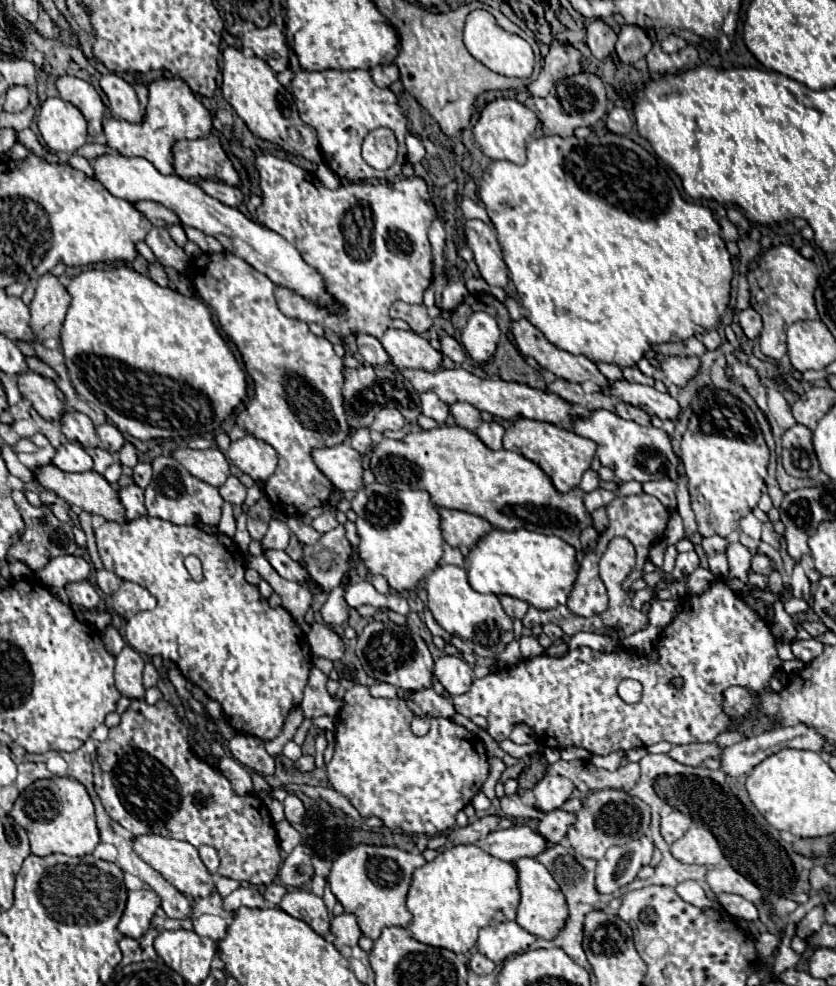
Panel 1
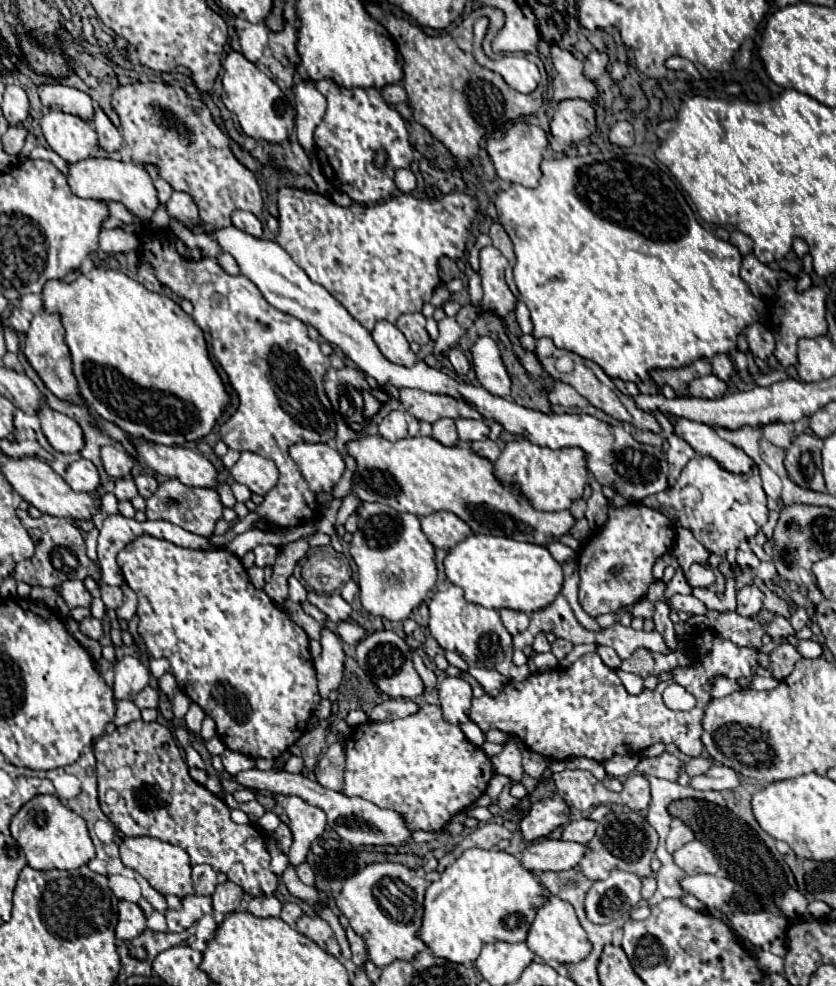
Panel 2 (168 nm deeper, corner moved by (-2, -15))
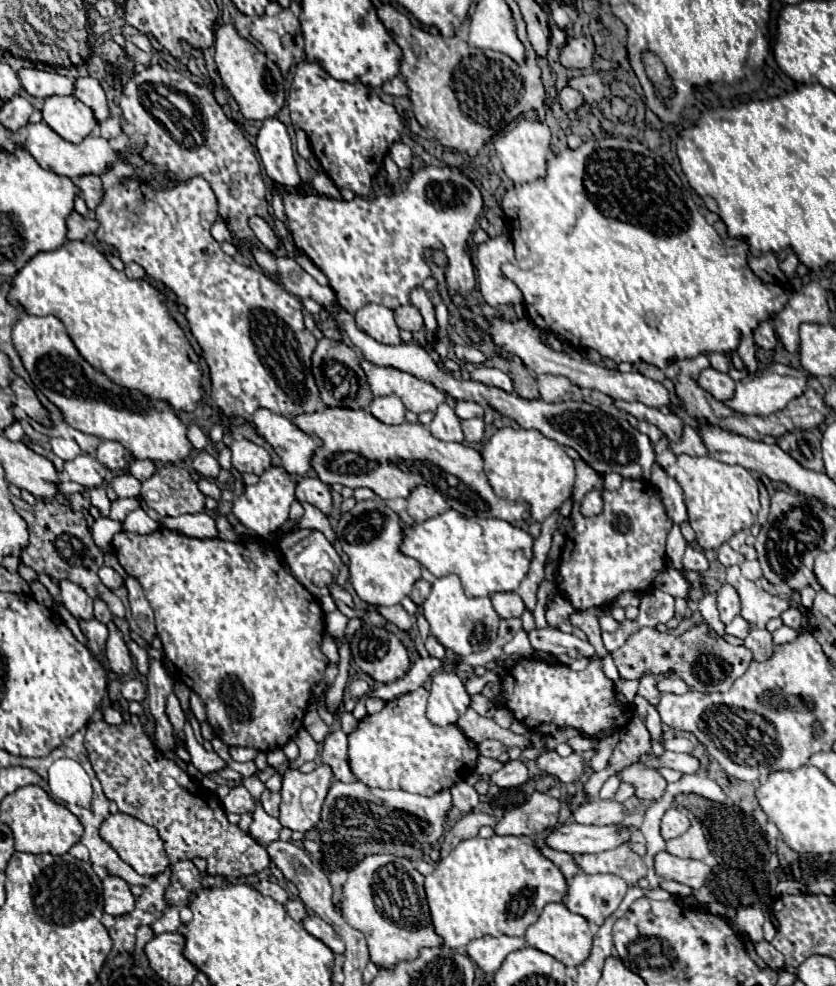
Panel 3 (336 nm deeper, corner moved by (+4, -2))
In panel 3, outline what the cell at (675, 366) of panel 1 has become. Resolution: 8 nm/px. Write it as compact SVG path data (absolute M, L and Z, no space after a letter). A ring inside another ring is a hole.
M706 368L700 374L698 384L720 402L726 402L726 400L730 400L734 396L734 380L728 374L722 374L722 372L714 370L714 368Z

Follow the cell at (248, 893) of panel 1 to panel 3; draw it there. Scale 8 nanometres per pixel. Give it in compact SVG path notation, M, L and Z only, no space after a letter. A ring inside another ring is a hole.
M264 880L264 882L258 882L256 888L258 888L264 896L270 896L270 898L274 898L274 900L280 902L280 904L284 904L284 902L290 898L288 892L286 892L278 882L268 882L268 880Z

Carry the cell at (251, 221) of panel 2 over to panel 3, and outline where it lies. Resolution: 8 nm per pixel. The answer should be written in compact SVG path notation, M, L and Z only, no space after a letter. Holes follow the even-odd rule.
M254 216L254 218L250 218L250 228L254 230L256 238L258 238L270 252L276 252L276 250L280 248L280 240L278 240L276 232L272 230L272 226L270 226L268 222L264 222L262 218Z

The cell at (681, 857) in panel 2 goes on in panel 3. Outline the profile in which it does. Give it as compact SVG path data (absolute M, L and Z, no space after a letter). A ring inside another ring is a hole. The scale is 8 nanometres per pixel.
M692 824L690 830L684 832L682 836L668 840L666 850L678 858L694 858L694 860L704 860L710 854L703 826L696 824Z

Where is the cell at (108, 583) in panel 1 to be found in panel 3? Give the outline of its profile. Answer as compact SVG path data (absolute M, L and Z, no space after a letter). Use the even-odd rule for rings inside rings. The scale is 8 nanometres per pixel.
M102 566L102 568L100 568L100 572L98 572L98 576L100 576L100 580L102 580L110 590L120 588L120 586L124 584L122 576L120 576L114 568L110 568L110 566Z

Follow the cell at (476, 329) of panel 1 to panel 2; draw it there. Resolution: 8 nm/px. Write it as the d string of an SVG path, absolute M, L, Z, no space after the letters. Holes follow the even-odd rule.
M484 335L484 337L476 339L470 353L472 353L472 367L476 371L476 379L482 383L482 387L492 395L508 397L510 395L510 377L502 363L498 345Z

